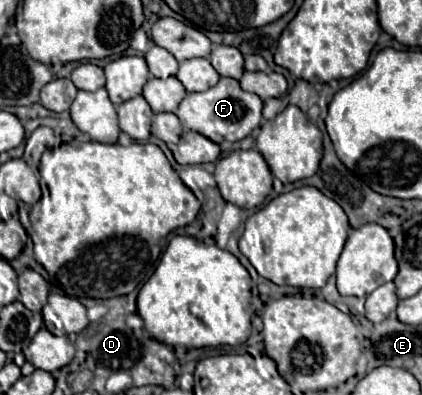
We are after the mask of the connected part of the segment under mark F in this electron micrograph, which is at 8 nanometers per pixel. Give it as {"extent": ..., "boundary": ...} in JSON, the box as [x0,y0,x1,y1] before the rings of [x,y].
{"extent":[176,77,262,143],"boundary":[[[222,77],[218,81],[218,85],[214,85],[212,89],[208,89],[204,93],[188,93],[184,97],[184,101],[180,103],[176,115],[186,129],[192,129],[192,131],[208,137],[214,143],[222,143],[222,141],[234,143],[234,141],[248,137],[260,125],[262,99],[256,97],[254,93],[242,91],[240,83],[236,79]]]}

